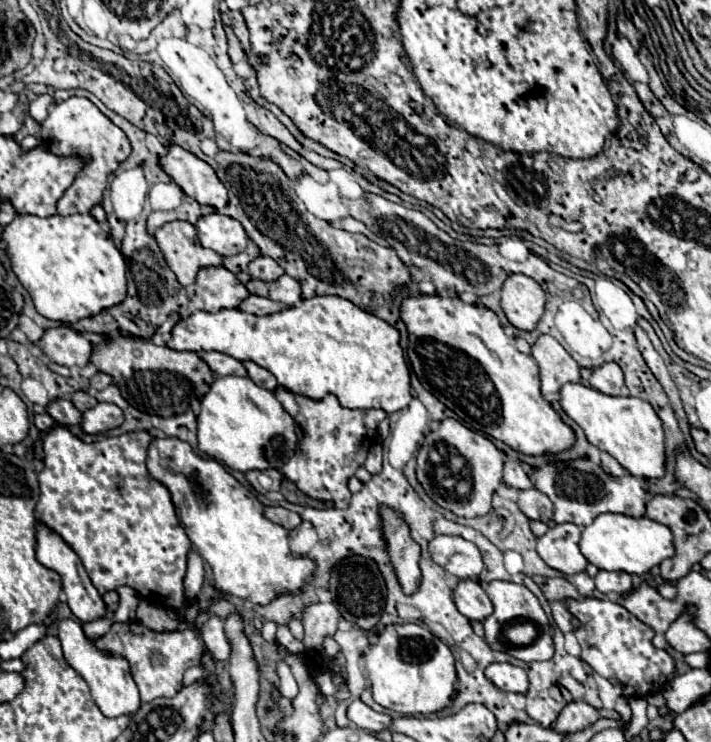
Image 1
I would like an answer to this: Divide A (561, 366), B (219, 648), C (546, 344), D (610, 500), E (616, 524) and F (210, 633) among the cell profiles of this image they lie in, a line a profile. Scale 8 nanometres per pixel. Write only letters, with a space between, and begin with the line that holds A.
A C
B F
D
E

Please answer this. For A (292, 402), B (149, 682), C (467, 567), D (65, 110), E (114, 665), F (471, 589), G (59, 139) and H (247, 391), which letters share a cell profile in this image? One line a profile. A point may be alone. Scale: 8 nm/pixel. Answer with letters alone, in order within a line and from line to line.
A
B
C
D G
E
F
H

